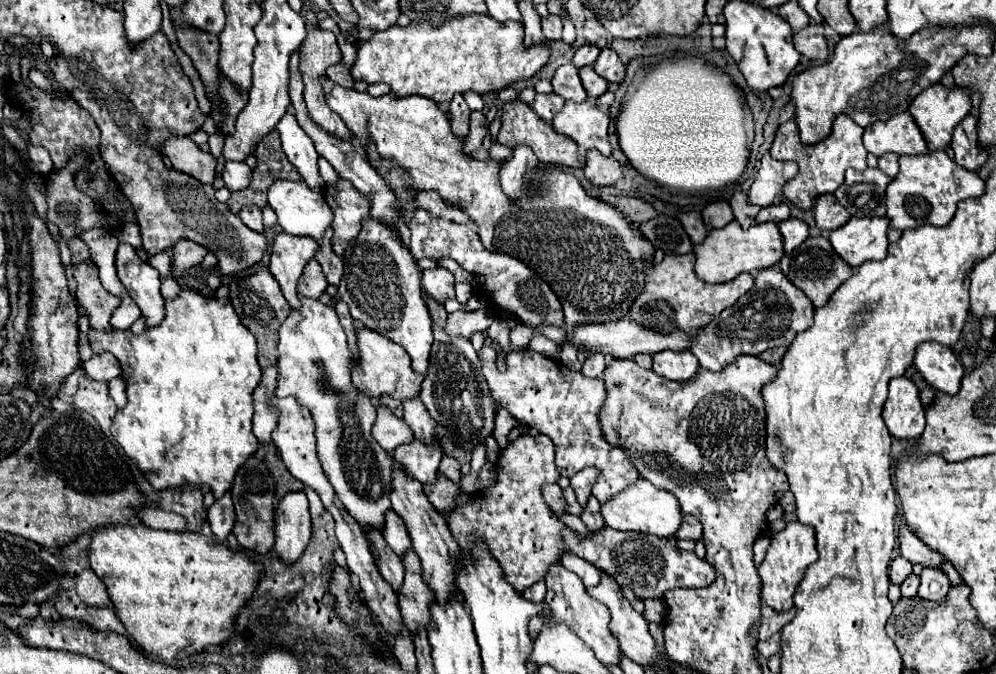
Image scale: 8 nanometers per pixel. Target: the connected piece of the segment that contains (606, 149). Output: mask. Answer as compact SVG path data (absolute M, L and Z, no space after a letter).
M585 100L581 104L567 102L551 124L559 134L569 136L581 148L597 148L603 156L611 156L609 122L609 114L601 112L593 102Z

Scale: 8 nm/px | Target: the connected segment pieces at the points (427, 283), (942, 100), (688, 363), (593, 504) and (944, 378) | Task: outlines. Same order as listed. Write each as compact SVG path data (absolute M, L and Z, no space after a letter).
M435 266L431 270L425 270L423 276L421 276L421 286L437 302L445 302L447 298L455 298L453 284L455 284L453 274L445 268L439 268L439 266Z
M941 82L933 84L929 90L921 92L913 104L909 106L911 116L915 118L915 122L919 124L923 136L927 138L929 150L941 150L949 146L951 140L951 132L957 126L957 122L961 122L971 110L971 92L967 88L957 88L957 84L953 88L943 86Z
M663 350L653 354L653 372L675 382L689 380L699 370L697 358L689 352L675 352L675 350Z
M589 496L589 502L587 502L587 506L583 508L583 512L581 512L579 518L585 522L585 526L587 526L591 532L599 530L599 528L605 524L603 518L601 518L601 514L599 514L599 500L597 500L595 496Z
M923 342L915 354L915 366L935 390L949 396L959 392L963 366L951 348L937 342Z

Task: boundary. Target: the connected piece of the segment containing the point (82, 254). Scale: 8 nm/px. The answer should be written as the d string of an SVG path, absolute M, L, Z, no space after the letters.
M81 240L69 242L69 250L71 250L71 262L73 262L73 266L79 264L79 262L85 262L85 260L91 260L91 254L89 254L87 246Z

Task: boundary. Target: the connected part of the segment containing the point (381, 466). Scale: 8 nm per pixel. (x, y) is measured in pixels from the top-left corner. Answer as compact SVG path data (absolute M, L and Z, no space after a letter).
M301 298L301 308L291 308L289 316L279 328L279 358L277 358L277 388L275 396L295 396L301 406L305 406L315 420L315 438L317 438L317 458L323 466L323 472L331 486L335 488L339 500L347 512L363 528L381 528L385 522L385 512L389 510L389 492L391 492L391 466L393 458L371 438L371 426L375 422L375 406L369 396L353 388L351 384L351 362L353 354L347 348L347 336L339 324L339 318L333 306L325 306L319 300Z

